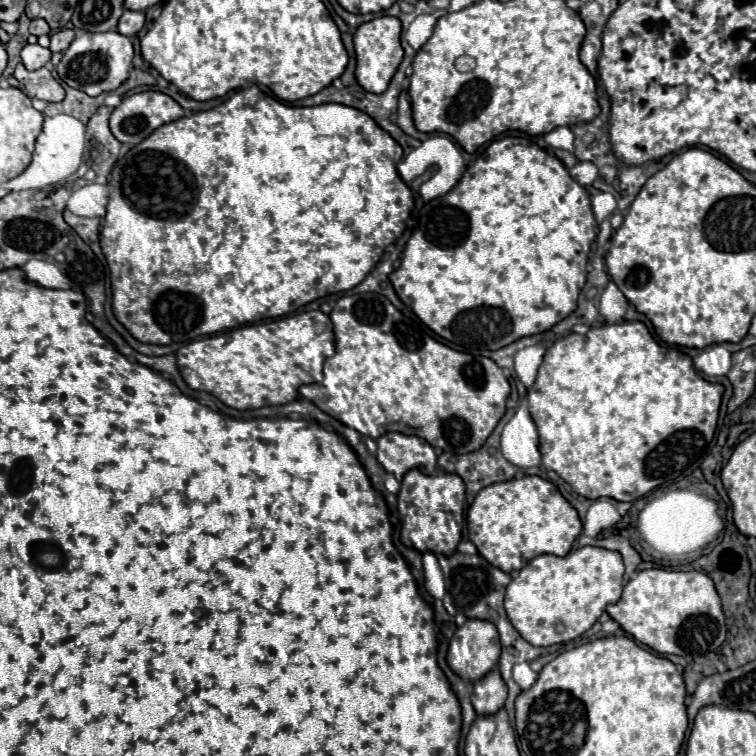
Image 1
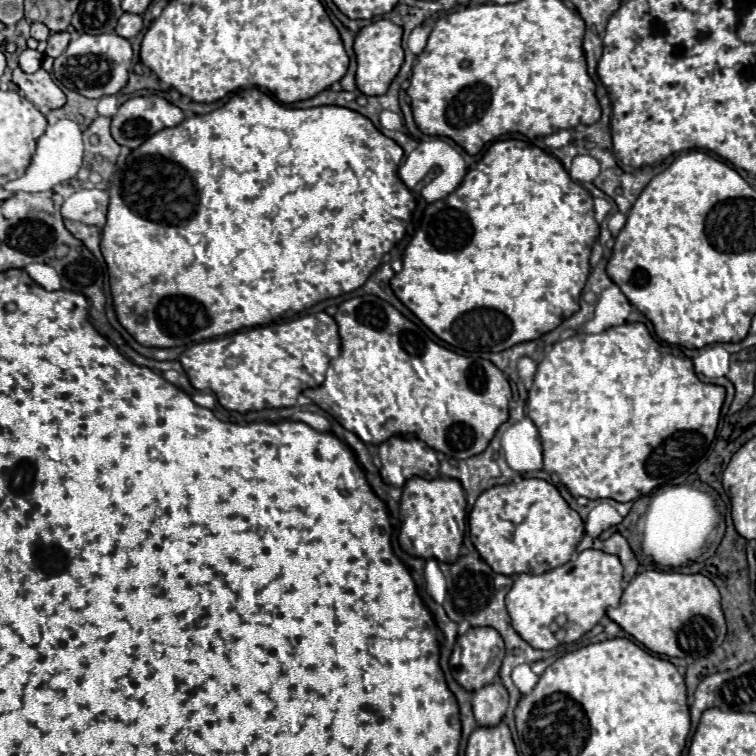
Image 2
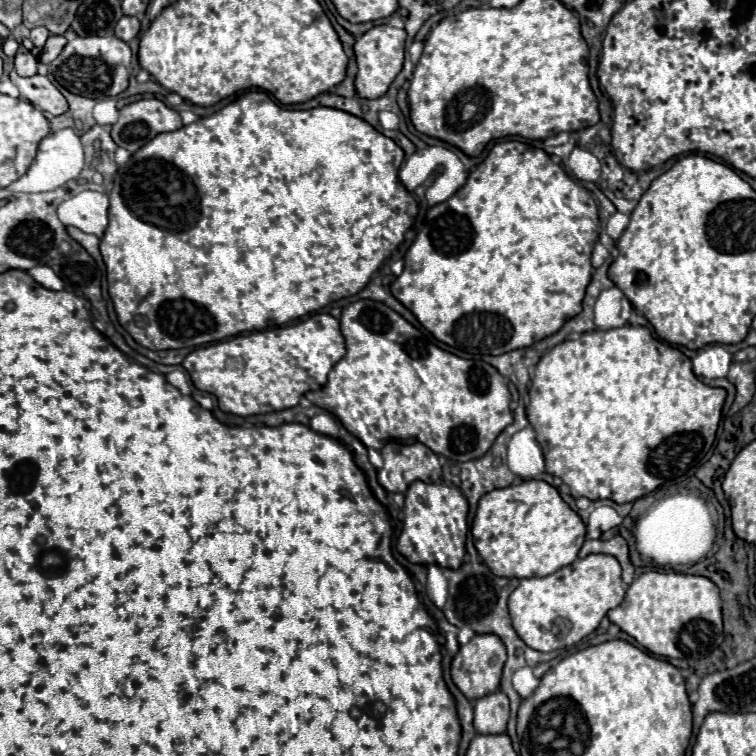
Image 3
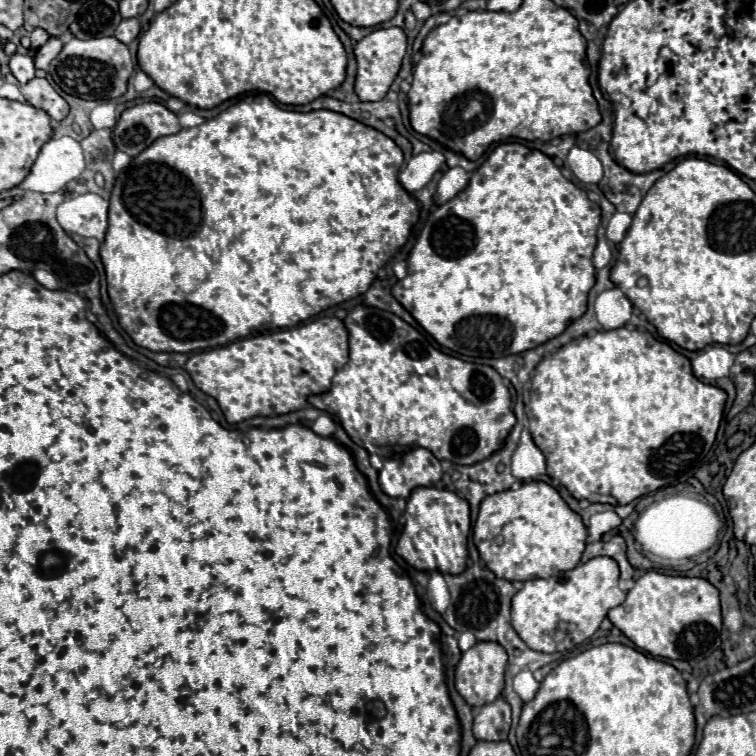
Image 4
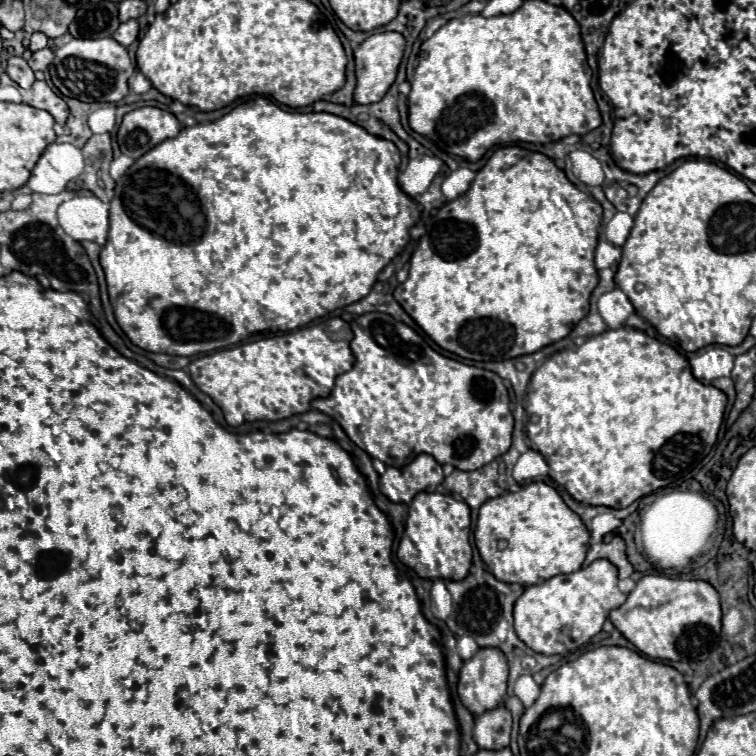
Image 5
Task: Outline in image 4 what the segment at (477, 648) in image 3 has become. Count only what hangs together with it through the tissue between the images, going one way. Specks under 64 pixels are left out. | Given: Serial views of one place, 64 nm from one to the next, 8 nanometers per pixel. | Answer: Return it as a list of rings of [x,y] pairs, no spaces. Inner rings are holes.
[[[476,642],[470,650],[462,652],[460,662],[456,664],[456,674],[454,674],[454,684],[456,690],[464,696],[464,700],[470,706],[480,706],[488,704],[488,700],[496,700],[496,696],[502,694],[504,688],[504,670],[508,664],[508,654],[504,648],[496,642]]]

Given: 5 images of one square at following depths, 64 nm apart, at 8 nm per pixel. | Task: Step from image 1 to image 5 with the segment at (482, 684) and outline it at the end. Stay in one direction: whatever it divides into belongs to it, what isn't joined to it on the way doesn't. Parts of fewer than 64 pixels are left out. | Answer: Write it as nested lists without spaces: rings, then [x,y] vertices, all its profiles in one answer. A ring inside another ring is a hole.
[[[504,704],[474,718],[474,740],[480,748],[504,748],[510,744],[512,716]]]

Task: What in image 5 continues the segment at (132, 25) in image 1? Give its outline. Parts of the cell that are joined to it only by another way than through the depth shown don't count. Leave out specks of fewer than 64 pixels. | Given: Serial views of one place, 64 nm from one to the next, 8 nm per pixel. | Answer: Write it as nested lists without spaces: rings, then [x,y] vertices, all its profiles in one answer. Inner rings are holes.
[[[136,20],[122,22],[120,28],[114,32],[112,38],[114,38],[116,42],[120,42],[122,46],[130,46],[130,44],[138,38],[138,22],[136,22]]]

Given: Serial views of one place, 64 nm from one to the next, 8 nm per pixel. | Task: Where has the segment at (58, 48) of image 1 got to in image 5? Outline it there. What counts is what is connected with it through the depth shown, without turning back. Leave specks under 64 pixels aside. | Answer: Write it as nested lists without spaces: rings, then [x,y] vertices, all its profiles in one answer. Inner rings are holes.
[[[46,46],[46,48],[38,50],[38,52],[34,52],[28,62],[30,62],[30,68],[32,70],[46,70],[50,66],[52,58],[54,58],[54,48]]]

